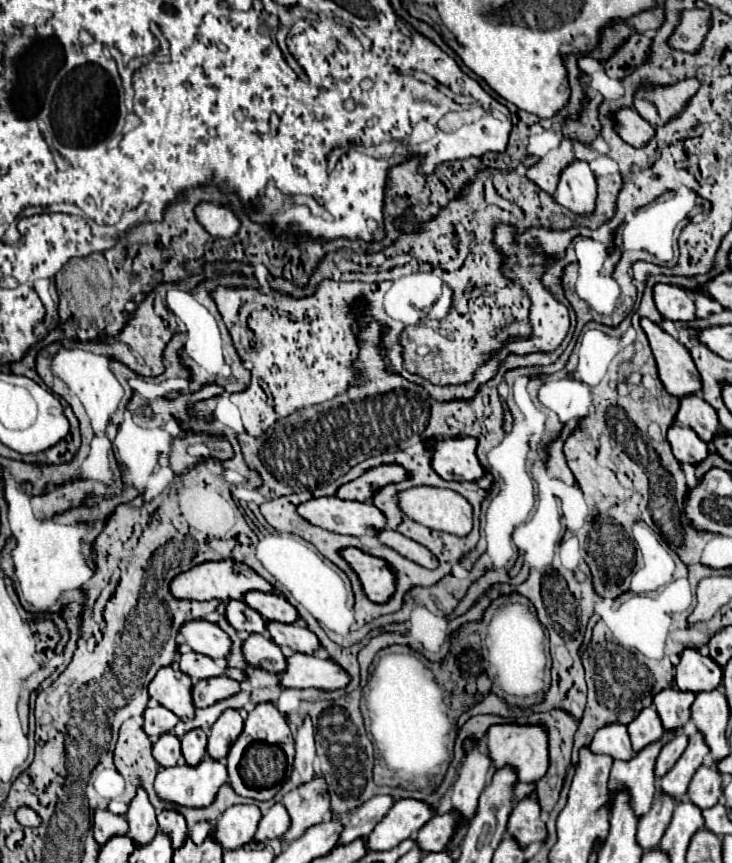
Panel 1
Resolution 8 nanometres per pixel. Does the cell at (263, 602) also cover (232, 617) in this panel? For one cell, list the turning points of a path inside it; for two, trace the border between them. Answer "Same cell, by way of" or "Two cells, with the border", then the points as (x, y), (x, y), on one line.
Two cells, with the border (244, 600), (244, 602), (247, 603), (249, 607), (251, 607), (251, 609), (255, 609), (255, 611), (258, 611), (268, 622)

